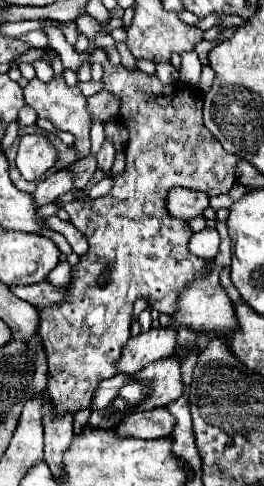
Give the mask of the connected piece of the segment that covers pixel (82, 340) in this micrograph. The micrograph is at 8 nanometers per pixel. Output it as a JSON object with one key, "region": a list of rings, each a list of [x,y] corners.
{"region":[[[101,48],[89,54],[89,62],[103,66],[103,90],[119,96],[119,122],[129,130],[129,142],[125,146],[125,170],[111,176],[113,186],[109,194],[89,202],[55,200],[55,204],[69,214],[69,222],[89,242],[87,254],[83,254],[73,266],[73,278],[65,300],[39,312],[39,334],[43,338],[49,364],[47,392],[59,414],[87,408],[99,384],[117,374],[115,364],[129,340],[133,302],[139,296],[147,296],[151,308],[171,314],[171,310],[175,310],[175,294],[179,294],[191,278],[203,278],[205,262],[189,252],[193,230],[187,222],[179,222],[167,210],[169,192],[173,188],[189,188],[205,192],[207,196],[227,194],[237,180],[235,170],[239,164],[239,156],[225,152],[219,140],[215,140],[215,136],[203,126],[203,96],[201,92],[197,94],[193,86],[183,82],[163,84],[155,74],[145,74],[137,68],[127,70],[123,64],[117,68],[109,62],[109,56]]]}

